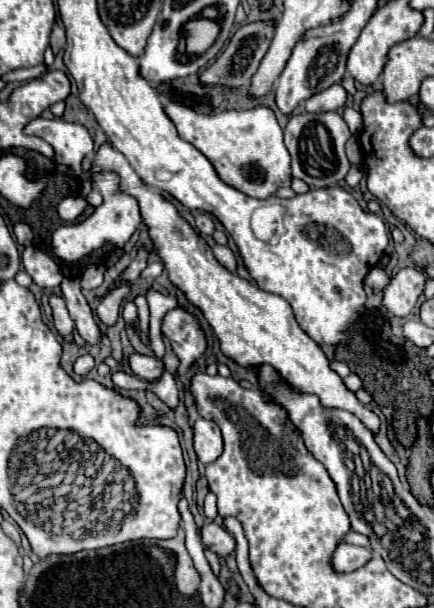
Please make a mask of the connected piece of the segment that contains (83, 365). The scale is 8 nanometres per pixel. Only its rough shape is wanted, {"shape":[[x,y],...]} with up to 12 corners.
{"shape":[[82,354],[74,362],[74,372],[78,376],[88,376],[94,368],[94,358]]}

